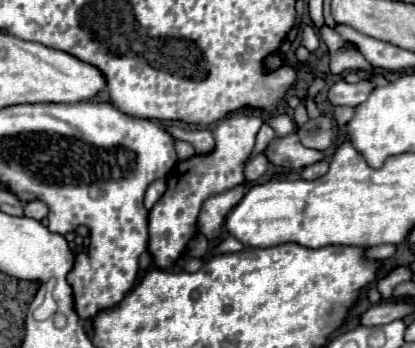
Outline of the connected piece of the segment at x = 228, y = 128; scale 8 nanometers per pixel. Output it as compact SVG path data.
M230 114L224 120L220 120L214 130L214 140L216 140L214 152L192 156L190 160L184 160L172 168L172 172L168 174L168 190L150 210L150 218L148 218L148 232L150 232L148 252L152 254L158 268L172 266L178 260L178 256L184 254L188 240L196 232L194 228L202 202L212 194L226 192L244 182L242 170L254 148L256 134L262 124L266 124L266 118L262 116Z

